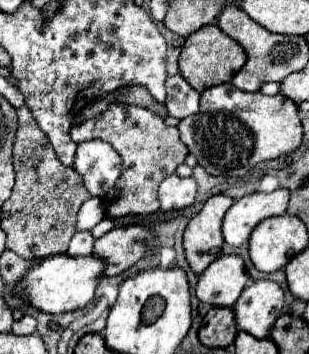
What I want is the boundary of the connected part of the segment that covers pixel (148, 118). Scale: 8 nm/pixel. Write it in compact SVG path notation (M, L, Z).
M111 104L103 114L99 114L97 120L87 120L81 126L75 126L71 130L71 138L79 144L85 140L103 140L109 142L117 154L123 160L121 176L115 184L115 196L109 196L111 200L103 198L105 204L105 216L107 218L119 218L119 216L147 216L159 210L159 198L157 188L159 184L175 174L177 166L183 164L185 156L189 154L187 146L179 140L179 130L169 128L161 116L153 114L147 108L129 106L129 104Z

